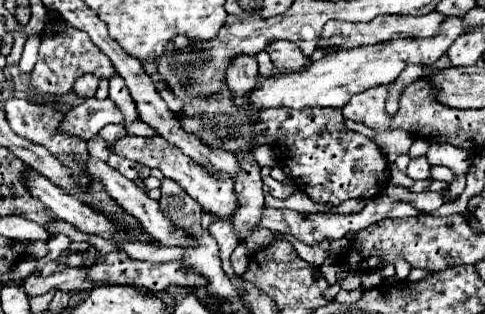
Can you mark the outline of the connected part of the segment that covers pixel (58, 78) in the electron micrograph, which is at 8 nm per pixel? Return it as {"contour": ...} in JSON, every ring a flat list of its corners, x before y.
{"contour":[[63,19,51,21,43,29,43,43,39,47,39,59,35,63,35,69,31,73,31,85,39,91,39,95,59,95,63,97,75,83,75,79,83,73,93,73,97,77,109,79,115,69,111,65,111,59,101,53,101,49,85,35,85,31,79,31,75,27,69,27]]}

